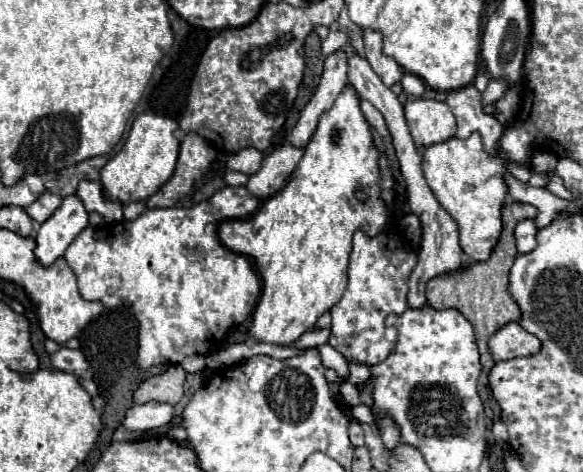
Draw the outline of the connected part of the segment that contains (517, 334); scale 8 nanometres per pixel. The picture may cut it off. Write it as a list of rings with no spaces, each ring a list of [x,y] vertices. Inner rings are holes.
[[[509,322],[503,328],[499,328],[491,338],[489,338],[489,350],[493,354],[493,360],[511,360],[517,356],[531,356],[537,354],[541,348],[541,342],[525,332],[519,322]]]

